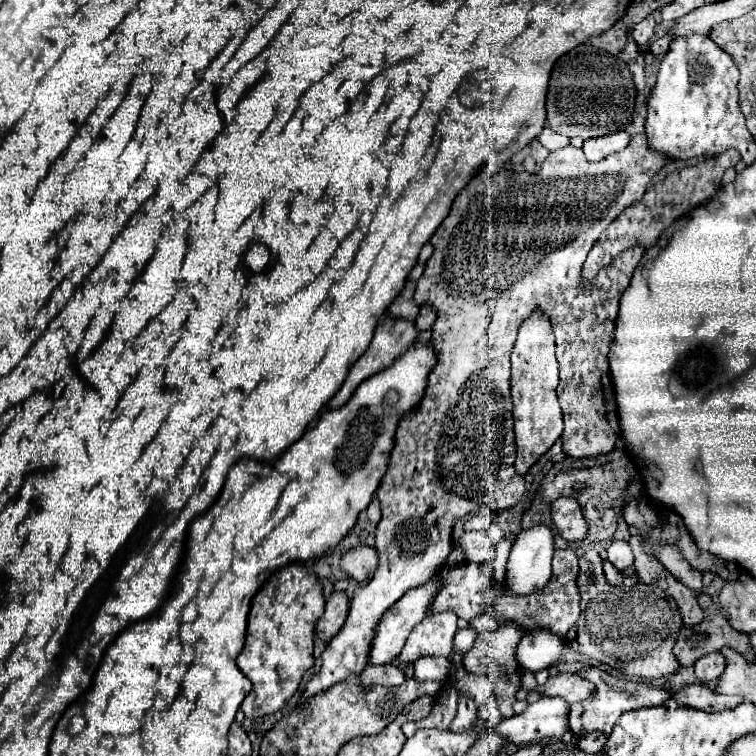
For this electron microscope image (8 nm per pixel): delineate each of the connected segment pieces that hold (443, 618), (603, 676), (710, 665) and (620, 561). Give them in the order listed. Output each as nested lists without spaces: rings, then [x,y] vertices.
[[[453,611],[427,613],[425,619],[413,627],[399,655],[401,663],[413,663],[423,655],[449,657],[455,631],[457,631],[457,615]]]
[[[589,667],[583,669],[581,675],[589,681],[595,683],[595,693],[579,703],[571,705],[571,713],[569,713],[569,727],[575,735],[587,735],[591,731],[601,731],[605,735],[611,733],[613,725],[617,723],[617,719],[633,709],[643,709],[643,707],[657,707],[663,705],[671,693],[667,689],[659,689],[655,685],[649,683],[635,683],[635,681],[625,681],[625,679],[617,679],[613,675],[609,675],[605,669],[601,667]]]
[[[719,651],[709,653],[709,655],[695,661],[695,675],[701,681],[715,681],[721,677],[723,671],[725,671],[725,659]]]
[[[615,539],[615,541],[609,545],[607,553],[609,553],[607,559],[609,559],[617,569],[621,569],[621,571],[625,571],[629,565],[633,565],[633,553],[631,553],[627,541],[617,541],[617,539]]]

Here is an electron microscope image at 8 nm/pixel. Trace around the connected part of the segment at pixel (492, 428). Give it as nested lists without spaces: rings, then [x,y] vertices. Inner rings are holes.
[[[637,133],[623,151],[613,153],[603,161],[589,163],[581,149],[567,145],[567,153],[551,153],[537,175],[527,171],[521,171],[519,175],[515,171],[501,169],[489,181],[473,179],[457,195],[451,213],[431,237],[435,251],[427,261],[425,273],[417,281],[415,289],[415,303],[419,307],[431,305],[437,311],[437,319],[431,327],[431,345],[437,363],[429,373],[429,383],[421,403],[399,421],[391,461],[377,489],[383,513],[375,537],[379,565],[375,575],[365,585],[355,589],[349,617],[343,629],[321,653],[321,667],[307,683],[301,705],[335,683],[345,681],[349,675],[359,675],[369,665],[369,645],[373,645],[377,621],[381,621],[385,611],[409,589],[423,585],[437,573],[453,549],[451,531],[459,519],[497,499],[503,499],[505,507],[513,507],[521,501],[525,481],[513,467],[515,435],[509,395],[509,355],[517,339],[517,329],[533,311],[541,311],[549,317],[557,343],[561,375],[557,395],[565,421],[561,435],[563,451],[571,457],[593,457],[609,453],[621,439],[617,401],[609,375],[609,351],[621,295],[629,287],[631,275],[645,249],[631,247],[629,251],[623,251],[597,275],[601,281],[593,281],[593,287],[583,287],[581,265],[585,263],[591,245],[609,227],[609,223],[625,207],[643,197],[647,183],[665,165],[665,161],[665,157],[647,149],[645,133]]]

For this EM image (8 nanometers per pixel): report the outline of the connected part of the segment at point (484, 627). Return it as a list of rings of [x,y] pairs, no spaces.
[[[485,611],[485,613],[481,613],[479,617],[475,617],[475,619],[469,623],[469,627],[473,627],[473,629],[481,635],[481,633],[493,631],[493,629],[497,627],[497,621],[495,621],[495,615],[493,615],[491,611]]]

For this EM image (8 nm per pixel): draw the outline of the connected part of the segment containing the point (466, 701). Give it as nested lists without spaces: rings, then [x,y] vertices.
[[[459,693],[459,709],[457,709],[457,715],[451,723],[451,729],[453,731],[465,731],[465,729],[471,729],[471,725],[475,723],[477,719],[477,707],[475,703],[471,701],[471,697]]]

